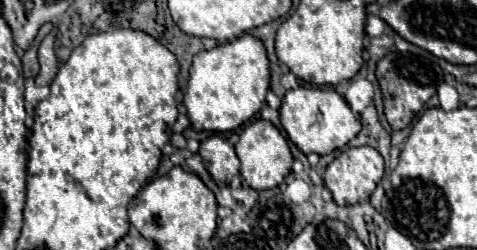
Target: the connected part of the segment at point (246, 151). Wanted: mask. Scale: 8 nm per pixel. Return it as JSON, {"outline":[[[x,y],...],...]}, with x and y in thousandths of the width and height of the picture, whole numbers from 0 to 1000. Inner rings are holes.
{"outline":[[[532,480],[507,536],[495,576],[495,616],[507,648],[503,704],[512,728],[532,760],[558,760],[579,752],[595,728],[595,712],[612,688],[616,624],[608,608],[604,560],[591,544],[591,528],[566,488],[566,480]]]}

